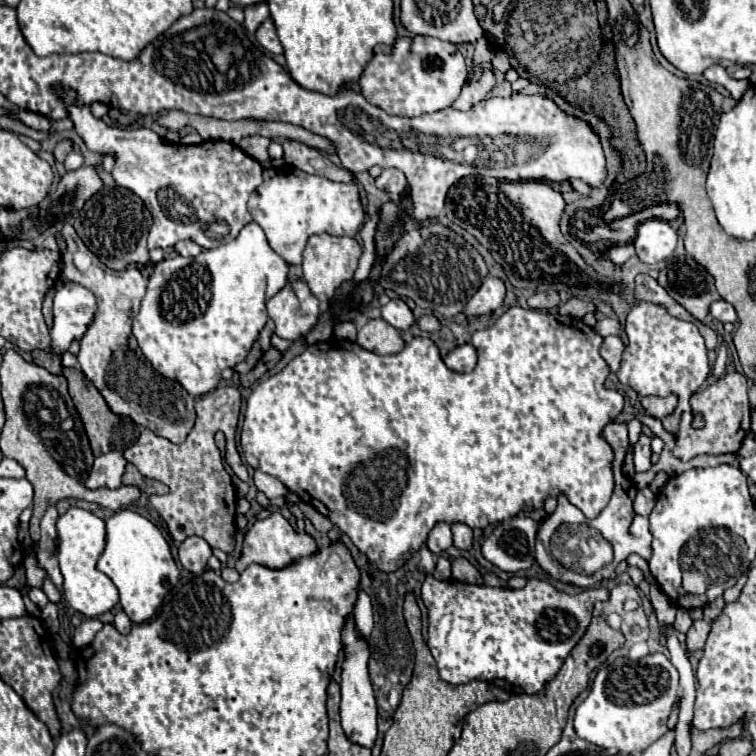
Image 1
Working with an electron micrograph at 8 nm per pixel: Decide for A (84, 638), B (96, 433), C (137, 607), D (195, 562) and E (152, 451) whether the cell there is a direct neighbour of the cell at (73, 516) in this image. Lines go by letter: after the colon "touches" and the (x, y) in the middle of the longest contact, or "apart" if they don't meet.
A: touches (92, 617)
B: apart
C: touches (104, 572)
D: apart
E: apart

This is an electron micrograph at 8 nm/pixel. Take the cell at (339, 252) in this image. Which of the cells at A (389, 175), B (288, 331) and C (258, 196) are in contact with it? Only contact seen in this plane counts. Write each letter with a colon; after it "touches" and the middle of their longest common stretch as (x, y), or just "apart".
A: apart
B: touches (311, 292)
C: touches (318, 233)

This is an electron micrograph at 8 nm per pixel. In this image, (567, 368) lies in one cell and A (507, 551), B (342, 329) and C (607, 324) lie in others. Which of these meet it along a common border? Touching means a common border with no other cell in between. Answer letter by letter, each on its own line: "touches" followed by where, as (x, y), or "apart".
A: touches (510, 518)
B: touches (345, 339)
C: touches (597, 333)

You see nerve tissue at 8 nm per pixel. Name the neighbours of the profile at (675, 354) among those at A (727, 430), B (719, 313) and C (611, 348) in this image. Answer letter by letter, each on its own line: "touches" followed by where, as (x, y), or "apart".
A: touches (697, 390)
B: apart
C: touches (620, 359)

